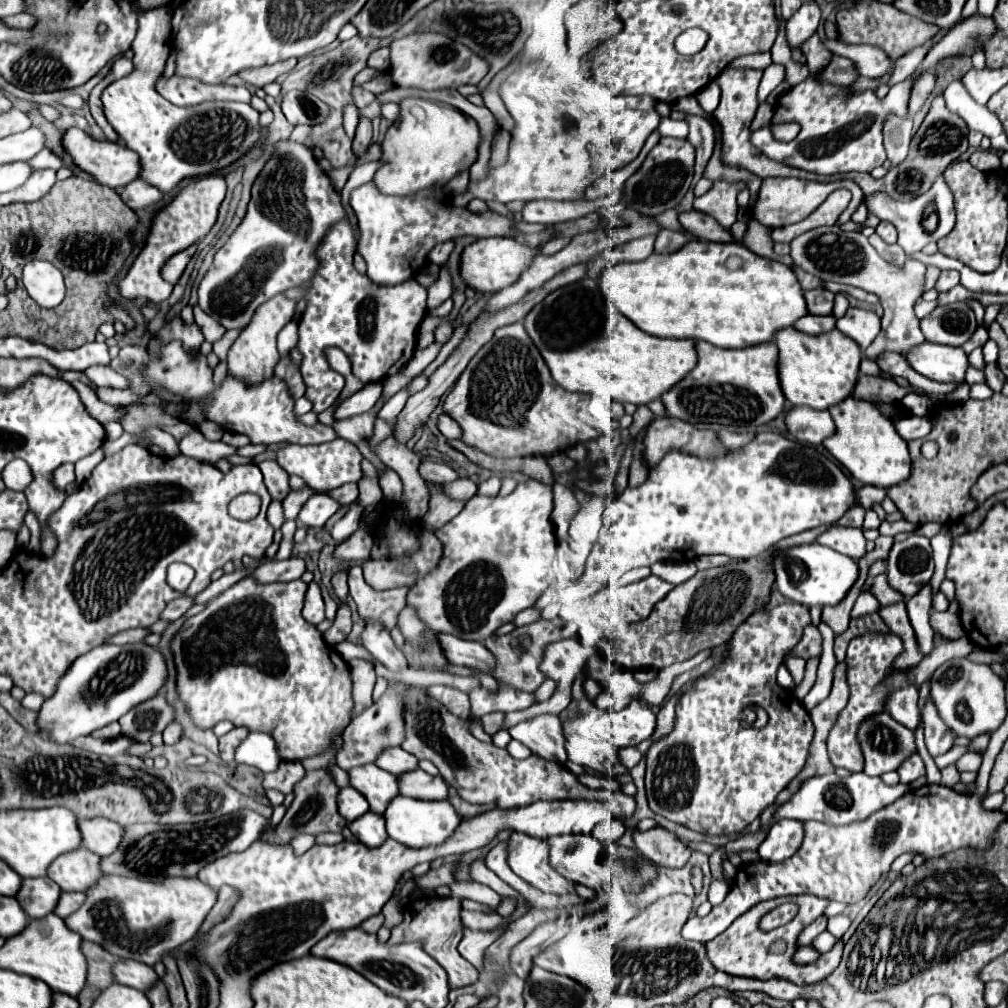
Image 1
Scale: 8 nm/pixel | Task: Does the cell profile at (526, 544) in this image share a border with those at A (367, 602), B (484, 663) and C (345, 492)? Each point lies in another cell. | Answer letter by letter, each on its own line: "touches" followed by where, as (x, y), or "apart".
A: touches (406, 597)
B: touches (458, 637)
C: apart

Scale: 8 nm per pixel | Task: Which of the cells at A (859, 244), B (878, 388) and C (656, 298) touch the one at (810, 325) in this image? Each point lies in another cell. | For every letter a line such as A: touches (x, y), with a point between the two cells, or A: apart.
A: apart
B: apart
C: touches (799, 318)

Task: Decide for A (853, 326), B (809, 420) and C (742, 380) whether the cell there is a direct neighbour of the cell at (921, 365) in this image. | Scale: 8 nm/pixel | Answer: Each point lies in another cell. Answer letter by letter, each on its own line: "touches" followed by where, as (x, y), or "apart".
A: apart
B: apart
C: apart

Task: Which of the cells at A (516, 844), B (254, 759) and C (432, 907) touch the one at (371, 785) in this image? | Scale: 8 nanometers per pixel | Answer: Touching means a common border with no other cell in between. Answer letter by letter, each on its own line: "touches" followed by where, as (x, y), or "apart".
A: apart
B: apart
C: apart

